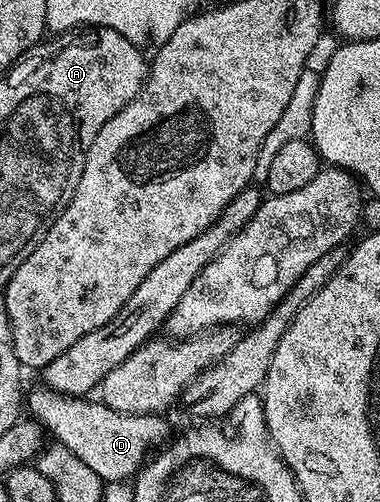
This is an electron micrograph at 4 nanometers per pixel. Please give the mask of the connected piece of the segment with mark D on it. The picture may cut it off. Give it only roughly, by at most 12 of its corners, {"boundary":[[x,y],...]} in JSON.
{"boundary":[[45,385],[24,399],[96,477],[133,480],[171,438],[161,414],[121,415]]}

